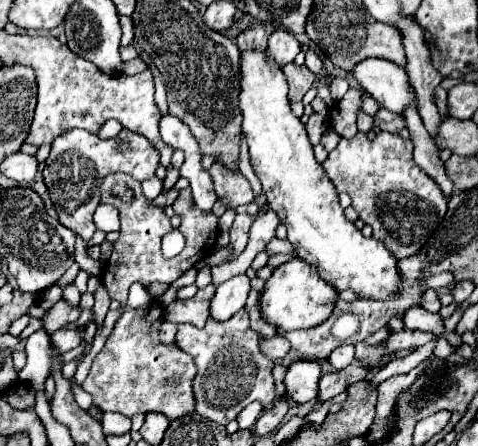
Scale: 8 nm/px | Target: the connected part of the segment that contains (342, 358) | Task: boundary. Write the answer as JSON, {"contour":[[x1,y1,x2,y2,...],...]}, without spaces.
{"contour":[[343,344,339,348,335,348,329,356,329,364,335,368,335,370,343,370,345,366,349,366,353,360,353,346,351,344]]}

